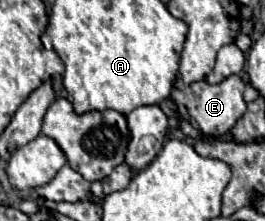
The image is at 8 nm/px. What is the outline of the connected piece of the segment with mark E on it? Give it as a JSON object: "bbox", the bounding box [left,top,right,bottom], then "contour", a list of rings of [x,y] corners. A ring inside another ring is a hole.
{"bbox":[172,75,246,135],"contour":[[[230,75],[218,85],[210,85],[206,81],[196,81],[192,85],[186,85],[182,91],[172,91],[172,101],[178,107],[178,113],[182,119],[186,119],[192,127],[202,131],[204,135],[224,135],[228,133],[234,123],[244,115],[246,103],[242,99],[242,93],[246,89],[246,83],[240,75]]]}

